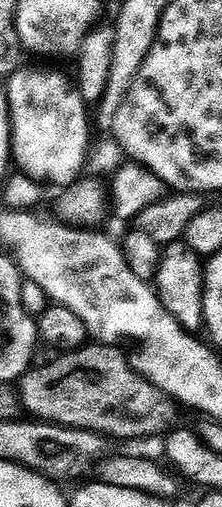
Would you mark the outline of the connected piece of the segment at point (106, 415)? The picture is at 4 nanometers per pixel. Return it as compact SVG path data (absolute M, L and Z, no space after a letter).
M92 343L87 347L55 356L55 361L47 365L34 367L21 378L20 403L41 422L53 423L74 429L91 430L112 439L118 437L154 437L157 433L166 435L175 428L179 406L170 397L162 393L149 378L134 368L131 358L122 354L121 348L101 343Z

